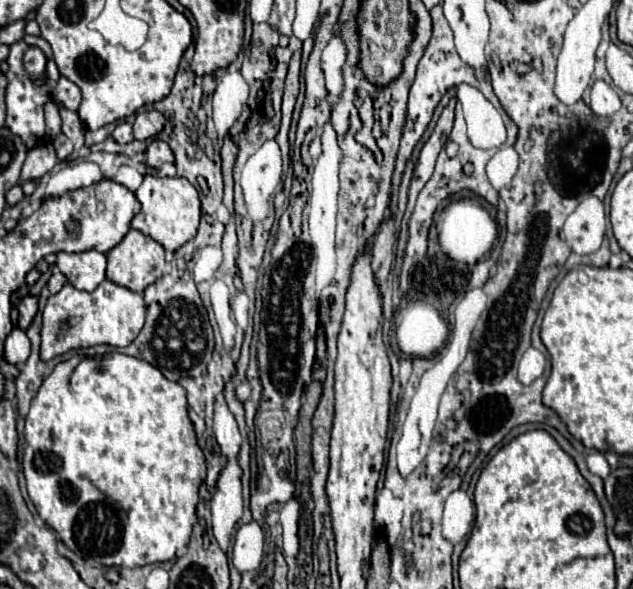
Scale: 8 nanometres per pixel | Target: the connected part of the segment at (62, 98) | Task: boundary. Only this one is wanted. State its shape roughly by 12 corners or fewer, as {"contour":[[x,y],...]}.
{"contour":[[61,76],[53,100],[67,110],[77,112],[81,90]]}

